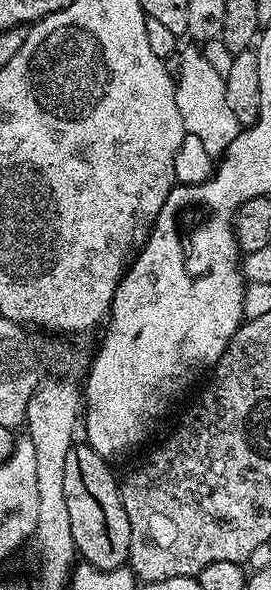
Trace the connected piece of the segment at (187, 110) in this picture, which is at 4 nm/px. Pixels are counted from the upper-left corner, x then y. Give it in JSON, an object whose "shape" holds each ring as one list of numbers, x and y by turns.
{"shape":[[190,46,181,49,181,63,176,68,176,106,180,110,180,118,184,122,187,133,195,135,204,142,204,147,213,158,221,157,226,147,238,137,240,125,236,114,228,107,226,93,226,77,201,52,201,47]]}

